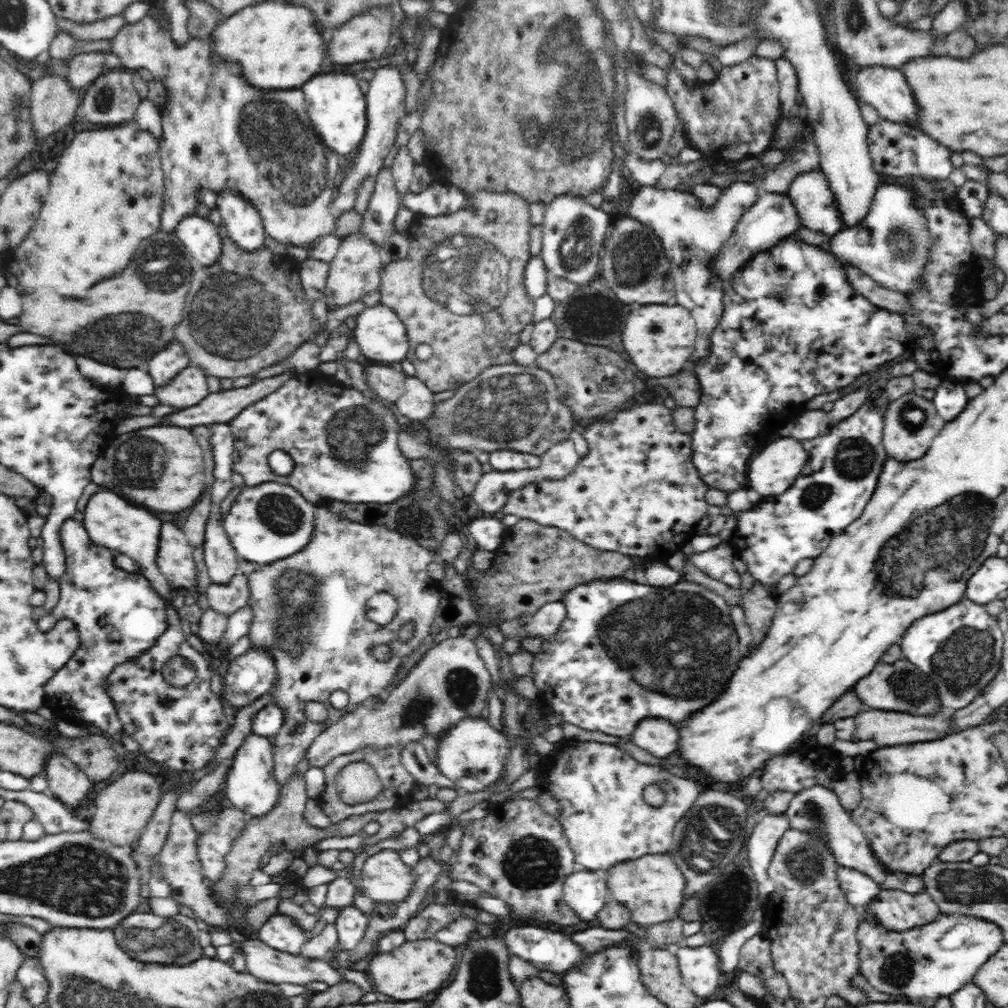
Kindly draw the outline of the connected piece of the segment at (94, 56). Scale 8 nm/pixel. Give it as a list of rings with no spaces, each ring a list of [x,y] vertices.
[[[100,52],[81,53],[74,56],[68,73],[68,83],[73,89],[85,91],[100,76],[103,75],[105,66],[105,54]]]

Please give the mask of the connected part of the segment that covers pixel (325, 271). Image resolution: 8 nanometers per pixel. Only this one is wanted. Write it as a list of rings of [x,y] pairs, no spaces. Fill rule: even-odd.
[[[308,257],[300,262],[300,280],[306,296],[315,302],[326,300],[327,278],[329,275],[329,263],[317,258]]]

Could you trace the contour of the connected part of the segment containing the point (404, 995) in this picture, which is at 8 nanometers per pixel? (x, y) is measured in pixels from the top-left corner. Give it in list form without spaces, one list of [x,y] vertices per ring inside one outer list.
[[[435,938],[426,940],[405,941],[400,948],[393,948],[392,952],[379,952],[376,950],[367,958],[364,964],[370,972],[373,984],[378,992],[386,994],[395,1000],[426,999],[430,992],[442,988],[444,982],[452,976],[456,968],[456,952],[454,948],[440,944]]]

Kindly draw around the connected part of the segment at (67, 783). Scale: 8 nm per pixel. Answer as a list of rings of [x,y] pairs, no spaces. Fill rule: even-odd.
[[[52,755],[46,763],[42,785],[47,793],[57,798],[70,810],[84,806],[84,800],[88,806],[92,805],[92,782],[78,766],[70,762],[64,755]]]

